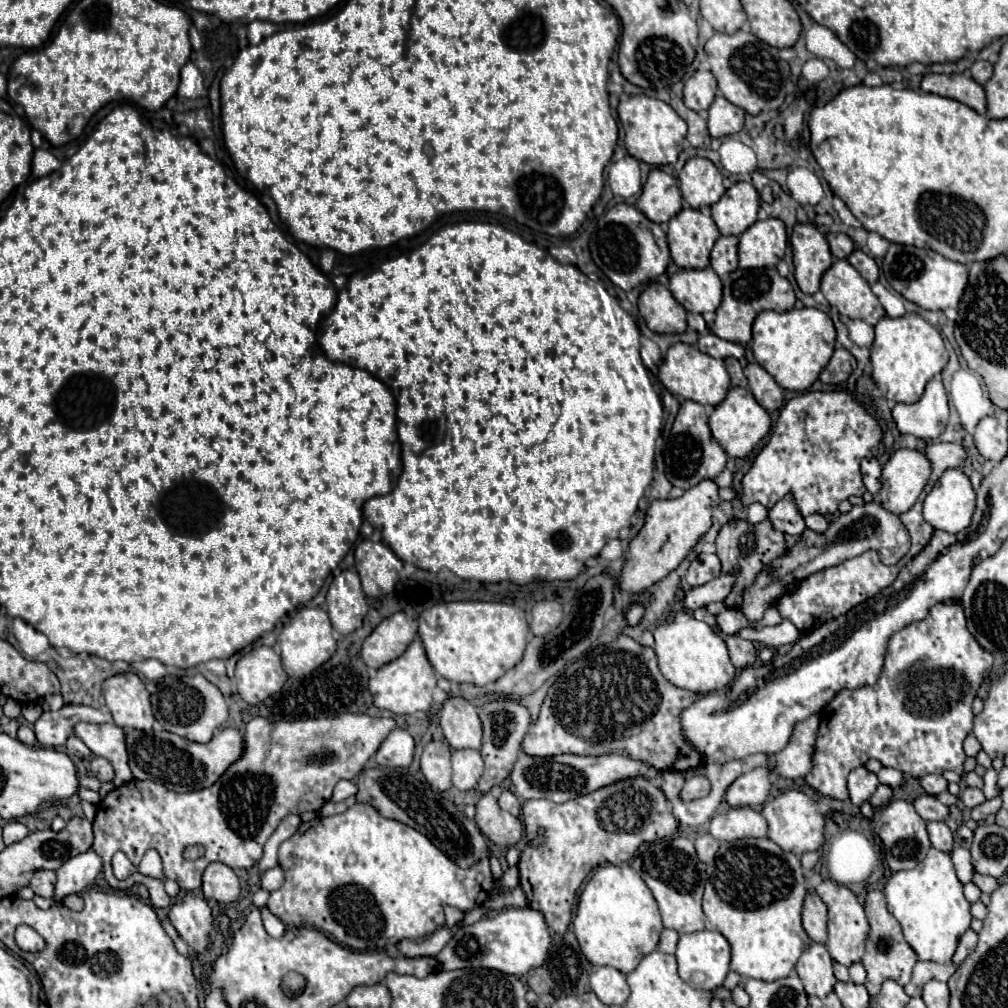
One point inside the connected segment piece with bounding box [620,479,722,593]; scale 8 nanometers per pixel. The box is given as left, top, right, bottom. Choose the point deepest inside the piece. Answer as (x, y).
(673, 526)

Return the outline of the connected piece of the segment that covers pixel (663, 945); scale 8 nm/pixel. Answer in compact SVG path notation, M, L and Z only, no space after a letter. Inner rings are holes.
M664 929L662 937L660 937L660 943L658 943L658 949L664 951L664 953L674 953L676 943L678 943L678 933L672 931L672 929Z

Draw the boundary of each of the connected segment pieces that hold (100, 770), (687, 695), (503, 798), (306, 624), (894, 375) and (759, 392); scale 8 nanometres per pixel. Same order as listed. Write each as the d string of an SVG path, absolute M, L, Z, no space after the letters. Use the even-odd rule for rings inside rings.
M94 757L94 759L92 759L90 771L92 771L92 775L98 777L100 781L112 781L112 779L114 779L112 765L110 765L106 759L102 759L102 757Z
M618 635L616 641L600 645L574 661L550 687L542 705L538 721L524 737L524 751L536 757L574 753L574 755L608 755L626 751L632 759L642 761L646 767L658 771L688 771L702 765L702 755L684 739L680 725L682 709L690 707L700 695L670 685L658 669L656 653L650 647L640 645L628 635Z
M506 789L502 795L500 795L500 799L498 799L498 803L500 803L500 807L504 809L504 811L508 811L508 813L512 813L512 815L520 815L520 803L518 803L518 799Z
M302 607L292 617L290 625L286 625L278 637L282 649L282 665L290 677L306 677L324 661L328 661L336 651L336 639L332 637L332 625L328 613L320 607Z
M912 313L906 317L884 315L874 325L874 331L876 339L870 347L870 361L874 365L872 377L876 387L888 401L916 403L922 397L926 383L948 363L948 351L938 329L924 321L920 315Z
M750 363L744 373L748 377L748 387L752 395L766 411L776 411L784 405L784 389L772 379L768 371L764 371L758 363Z

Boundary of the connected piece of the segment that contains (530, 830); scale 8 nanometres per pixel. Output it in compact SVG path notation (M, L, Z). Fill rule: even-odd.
M644 775L616 781L562 805L548 799L526 801L522 813L526 839L534 839L538 829L544 831L546 839L542 845L526 845L522 851L518 861L520 885L526 893L528 907L540 911L554 933L566 933L572 921L576 891L592 867L630 861L642 843L674 835L678 829L664 791Z

